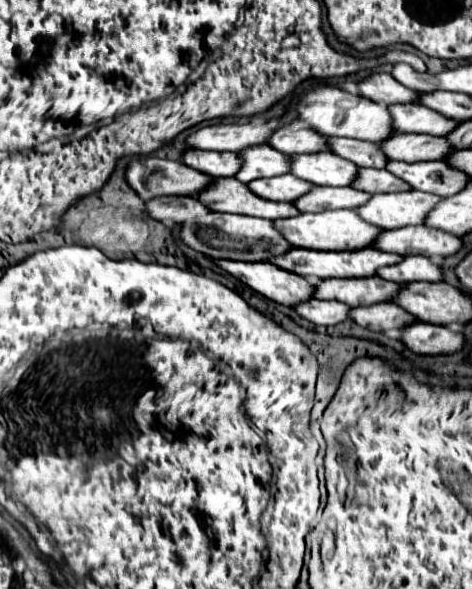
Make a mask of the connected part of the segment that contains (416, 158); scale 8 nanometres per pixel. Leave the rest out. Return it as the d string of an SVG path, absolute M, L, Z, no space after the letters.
M395 134L379 144L389 160L401 162L431 162L445 160L453 146L445 138L427 134Z

